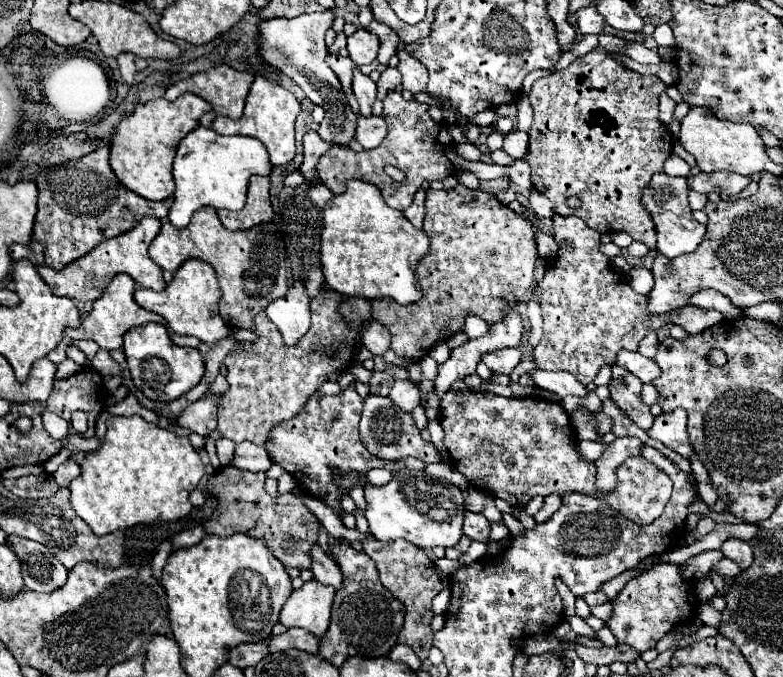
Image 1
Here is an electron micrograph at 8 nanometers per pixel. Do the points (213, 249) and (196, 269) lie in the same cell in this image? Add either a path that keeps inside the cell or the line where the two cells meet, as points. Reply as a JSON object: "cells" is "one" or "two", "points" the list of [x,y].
{"cells":"two","points":[[174,274],[189,259],[202,259],[209,263],[209,265],[212,265],[221,290],[221,298],[218,304],[219,315],[230,328]]}

